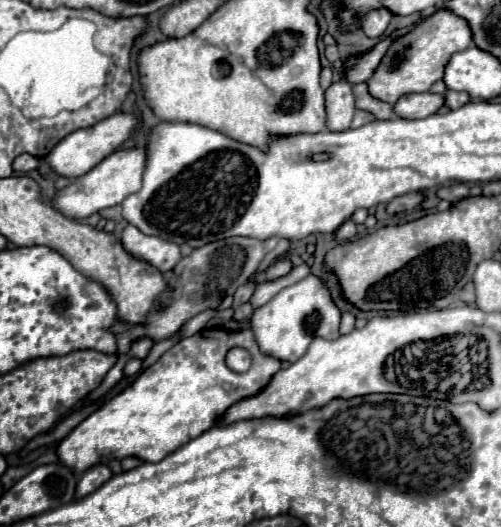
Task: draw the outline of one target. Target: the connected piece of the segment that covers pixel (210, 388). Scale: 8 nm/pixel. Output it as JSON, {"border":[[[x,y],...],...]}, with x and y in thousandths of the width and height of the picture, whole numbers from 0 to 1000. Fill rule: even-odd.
{"border":[[[413,622],[385,638],[373,638],[357,645],[337,668],[329,668],[305,694],[285,702],[246,744],[226,751],[218,763],[210,763],[194,782],[174,789],[162,805],[154,805],[114,846],[114,869],[126,884],[142,888],[154,899],[166,899],[174,888],[190,880],[214,880],[222,873],[246,873],[257,865],[269,865],[285,877],[317,877],[341,854],[353,854],[365,846],[365,839],[377,839],[381,831],[393,831],[405,816],[417,816],[433,793],[473,759],[493,755],[501,748],[513,748],[537,721],[537,710],[549,710],[561,698],[561,687],[529,676],[517,668],[517,657],[505,641],[505,626],[489,622],[481,630],[461,630],[449,622]],[[481,657],[501,668],[505,691],[493,706],[477,710],[449,694],[449,672],[457,660]]]}

